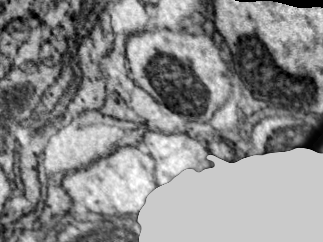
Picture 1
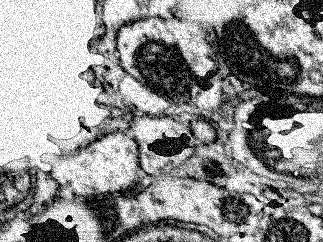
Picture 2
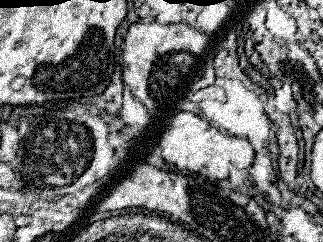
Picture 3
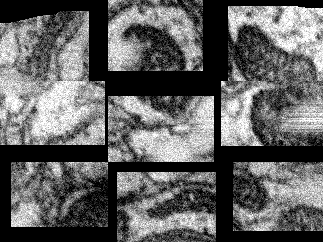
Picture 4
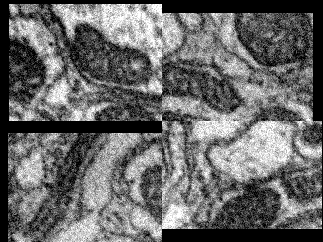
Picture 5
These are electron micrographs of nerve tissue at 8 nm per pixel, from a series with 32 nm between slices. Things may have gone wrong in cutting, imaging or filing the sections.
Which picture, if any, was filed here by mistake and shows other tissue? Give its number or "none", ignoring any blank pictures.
none

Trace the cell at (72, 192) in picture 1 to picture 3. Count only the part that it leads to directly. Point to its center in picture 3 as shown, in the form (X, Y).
(187, 142)

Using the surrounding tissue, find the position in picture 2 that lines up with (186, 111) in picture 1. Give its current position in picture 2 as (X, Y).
(170, 94)

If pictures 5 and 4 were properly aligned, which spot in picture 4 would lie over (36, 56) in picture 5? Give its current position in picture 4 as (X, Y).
(176, 41)

